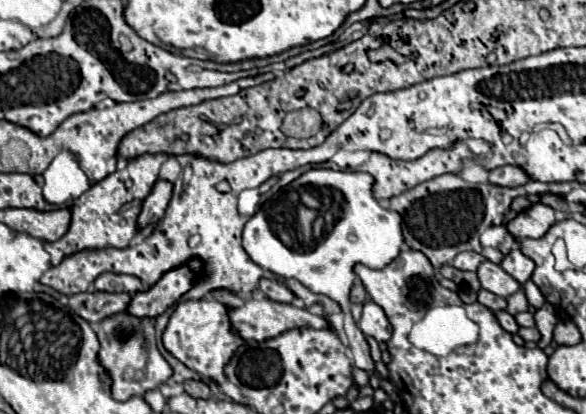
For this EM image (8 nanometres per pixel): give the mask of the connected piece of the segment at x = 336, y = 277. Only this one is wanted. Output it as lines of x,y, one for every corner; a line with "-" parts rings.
311,168
293,180
289,186
281,188
273,198
269,198
245,224
243,230
243,248
249,258
261,268
271,270
281,278
295,278
305,284
315,294
325,294
331,300
339,302
343,312
349,308
349,290
355,282
353,266
365,264
369,268
383,268
393,258
397,258
403,232
401,218
395,210
383,208
373,192
373,178
363,172
343,172
329,168

